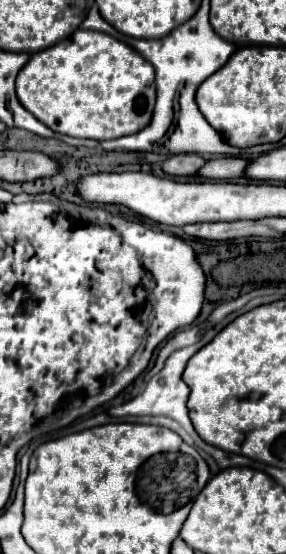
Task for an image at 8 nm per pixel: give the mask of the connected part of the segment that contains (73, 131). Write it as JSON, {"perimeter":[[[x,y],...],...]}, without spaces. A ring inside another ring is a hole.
{"perimeter":[[[78,28],[72,36],[54,44],[52,48],[32,54],[28,64],[18,72],[16,94],[20,102],[26,106],[26,110],[30,110],[42,124],[46,124],[54,132],[68,134],[74,138],[114,140],[120,136],[134,134],[150,122],[156,102],[154,68],[128,44],[104,32]]]}

